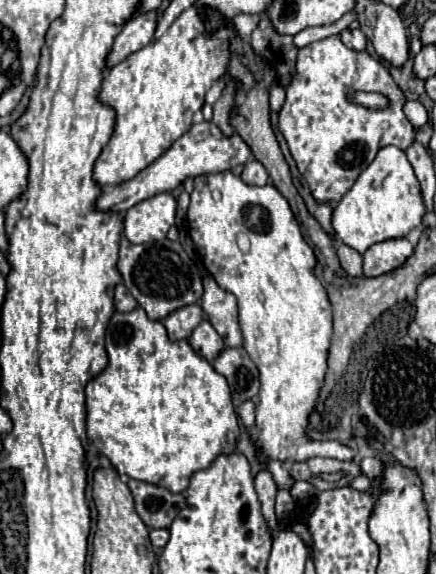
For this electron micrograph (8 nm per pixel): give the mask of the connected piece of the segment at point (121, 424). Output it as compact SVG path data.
M137 307L131 313L113 313L105 347L109 365L85 385L87 435L121 475L165 487L171 493L183 493L195 471L207 469L219 455L235 451L239 425L227 379L219 375L205 357L197 355L185 339L171 341L165 325L151 321L147 313Z

